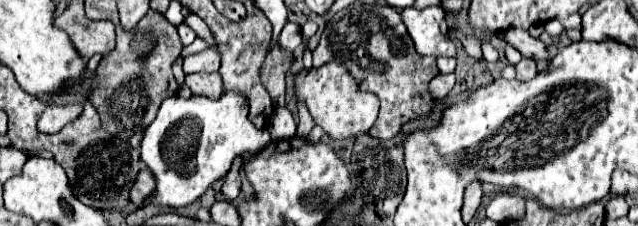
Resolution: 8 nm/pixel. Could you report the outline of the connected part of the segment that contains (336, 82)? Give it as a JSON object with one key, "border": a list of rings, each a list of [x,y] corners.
{"border":[[[325,63],[319,69],[301,69],[295,73],[293,81],[295,97],[303,101],[313,117],[313,121],[331,137],[331,139],[349,139],[361,133],[367,133],[377,119],[379,99],[369,91],[359,91],[351,73],[339,63]]]}

